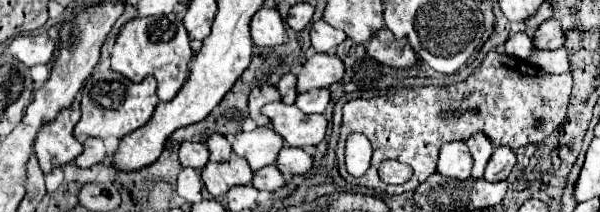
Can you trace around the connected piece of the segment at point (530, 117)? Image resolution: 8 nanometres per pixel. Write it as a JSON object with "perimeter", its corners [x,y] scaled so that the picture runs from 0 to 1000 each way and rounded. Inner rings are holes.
{"perimeter":[[[812,250],[802,316],[778,363],[778,382],[748,401],[748,410],[688,410],[688,420],[652,420],[638,458],[625,467],[585,467],[572,505],[572,590],[562,675],[562,788],[568,835],[585,873],[602,873],[615,892],[628,892],[648,920],[692,901],[698,863],[712,844],[712,825],[725,816],[732,712],[742,675],[755,665],[778,665],[792,627],[805,627],[815,646],[822,693],[845,684],[855,712],[865,693],[898,675],[915,646],[942,561],[942,524],[948,495],[955,420],[955,363],[948,344],[918,354],[902,335],[898,316],[885,307],[882,288],[835,259],[835,250]],[[795,505],[795,533],[782,552],[762,561],[732,561],[732,524],[738,514],[778,514],[778,533]],[[905,561],[908,580],[892,608],[888,580]],[[585,627],[605,627],[622,684],[622,759],[615,807],[592,844],[575,797],[575,684]],[[642,750],[668,759],[688,788],[688,835],[672,873],[642,873],[628,825],[632,769]]]}

